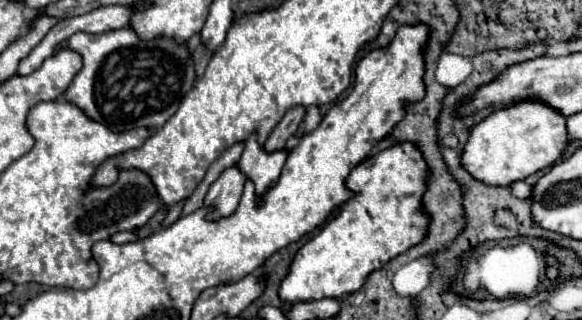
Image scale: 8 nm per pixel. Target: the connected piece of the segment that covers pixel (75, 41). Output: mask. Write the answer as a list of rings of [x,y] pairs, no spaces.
[[[130,26],[102,32],[98,34],[98,42],[94,38],[88,32],[76,32],[68,38],[68,48],[82,54],[84,66],[68,86],[66,100],[114,132],[126,132],[138,126],[162,128],[196,82],[194,58],[188,44],[180,44],[170,36],[144,40]]]

